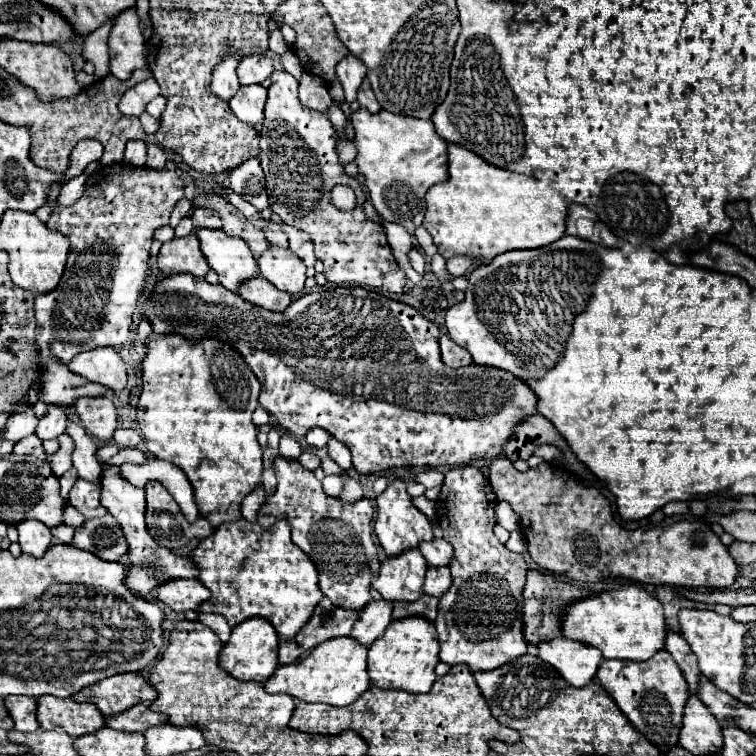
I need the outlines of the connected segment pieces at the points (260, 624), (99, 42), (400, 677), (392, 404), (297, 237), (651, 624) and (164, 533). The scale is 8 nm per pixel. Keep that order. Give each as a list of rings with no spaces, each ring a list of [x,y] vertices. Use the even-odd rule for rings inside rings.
[[[251,617],[233,627],[231,639],[225,643],[219,655],[219,663],[227,673],[233,673],[235,679],[265,683],[279,667],[277,647],[279,647],[279,635],[273,631],[271,623],[261,617]]]
[[[107,19],[99,29],[95,29],[85,39],[83,57],[95,65],[95,79],[103,79],[109,73],[109,51],[107,51],[107,35],[111,31],[113,19]]]
[[[413,615],[395,619],[385,629],[381,639],[369,647],[369,675],[373,685],[381,689],[403,689],[407,693],[427,693],[437,679],[435,665],[439,663],[439,639],[435,623]]]
[[[181,273],[181,275],[167,277],[155,285],[153,295],[149,299],[145,299],[145,303],[143,303],[143,315],[153,323],[155,333],[179,333],[179,335],[185,335],[191,339],[193,337],[203,339],[209,336],[227,341],[227,343],[233,343],[241,351],[241,355],[245,355],[245,361],[249,363],[249,367],[253,369],[257,379],[261,379],[261,385],[263,385],[263,391],[259,395],[261,407],[267,409],[283,429],[287,429],[289,433],[293,433],[297,437],[305,435],[307,429],[311,429],[311,427],[321,427],[327,433],[331,433],[335,439],[345,443],[347,447],[351,445],[349,451],[353,451],[353,467],[359,473],[381,473],[389,467],[423,467],[423,465],[459,467],[459,465],[469,465],[469,463],[481,461],[481,459],[483,461],[495,459],[495,457],[503,455],[503,447],[513,437],[515,427],[521,425],[527,417],[537,413],[539,397],[531,391],[531,387],[525,381],[511,375],[509,371],[503,371],[497,367],[483,367],[483,365],[475,365],[475,363],[469,367],[463,367],[463,369],[449,369],[443,363],[441,353],[439,353],[439,341],[437,339],[439,339],[441,329],[435,321],[429,321],[411,305],[399,303],[395,299],[389,299],[377,291],[369,291],[363,287],[335,287],[335,289],[309,293],[309,295],[303,295],[297,301],[293,301],[287,307],[287,311],[271,313],[271,311],[265,311],[265,309],[251,305],[249,301],[241,299],[237,293],[225,289],[219,283],[211,285],[203,277]]]
[[[286,223],[280,226],[288,237],[289,248],[302,259],[307,267],[313,267],[317,259],[314,254],[314,245],[308,234]]]
[[[631,583],[571,601],[561,619],[561,633],[567,639],[597,647],[605,659],[645,661],[651,659],[657,649],[663,649],[667,625],[661,603],[643,587]]]
[[[149,481],[145,485],[145,493],[147,493],[147,511],[145,511],[147,531],[159,545],[171,549],[173,553],[177,553],[181,557],[187,557],[199,539],[205,539],[213,533],[209,519],[203,515],[199,515],[193,523],[189,523],[187,517],[183,515],[183,511],[179,509],[179,505],[175,503],[175,499],[169,495],[169,491],[159,481]]]

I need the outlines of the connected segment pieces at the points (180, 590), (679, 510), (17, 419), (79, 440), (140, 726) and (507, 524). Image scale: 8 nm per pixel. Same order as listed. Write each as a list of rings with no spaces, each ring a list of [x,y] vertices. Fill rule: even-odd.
[[[167,579],[157,587],[157,599],[167,603],[173,611],[197,609],[197,605],[209,597],[211,593],[199,579]]]
[[[671,502],[666,504],[661,511],[665,516],[686,514],[689,512],[689,506],[687,502]]]
[[[29,407],[29,411],[13,413],[13,415],[7,419],[5,429],[1,431],[1,433],[3,433],[3,439],[7,439],[7,441],[11,441],[11,443],[21,441],[23,437],[35,433],[37,421],[39,421],[39,419],[35,417],[35,413],[33,413],[31,407]]]
[[[69,421],[67,435],[71,435],[75,439],[75,451],[73,451],[73,465],[79,471],[79,477],[99,483],[101,477],[101,463],[97,461],[95,453],[97,453],[97,445],[93,443],[93,439],[87,435],[87,431],[77,423],[77,421]]]
[[[147,705],[131,707],[129,711],[123,711],[121,715],[107,717],[107,727],[113,727],[117,731],[129,731],[129,733],[145,733],[147,729],[167,723],[167,715],[161,715],[157,711],[151,711]]]
[[[499,501],[497,503],[497,523],[501,527],[505,527],[507,531],[515,531],[519,529],[519,516],[511,509],[507,501]]]

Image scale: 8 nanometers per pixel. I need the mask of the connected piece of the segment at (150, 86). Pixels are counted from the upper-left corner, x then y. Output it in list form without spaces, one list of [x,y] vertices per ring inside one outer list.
[[[147,77],[145,81],[137,83],[137,87],[131,87],[129,91],[125,91],[125,95],[119,101],[119,109],[125,115],[135,115],[139,117],[145,111],[145,105],[155,99],[159,95],[159,83],[151,77]]]

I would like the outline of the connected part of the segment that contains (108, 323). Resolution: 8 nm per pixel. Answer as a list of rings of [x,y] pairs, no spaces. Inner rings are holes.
[[[115,163],[99,167],[87,177],[85,193],[77,203],[69,207],[57,205],[53,209],[47,227],[71,239],[71,253],[59,285],[53,291],[35,297],[37,351],[41,363],[45,363],[49,357],[69,363],[81,351],[99,347],[121,349],[125,345],[133,311],[143,295],[145,277],[149,275],[149,249],[153,243],[153,233],[155,229],[169,225],[169,215],[179,199],[183,199],[183,183],[177,171],[155,171],[149,167]]]

